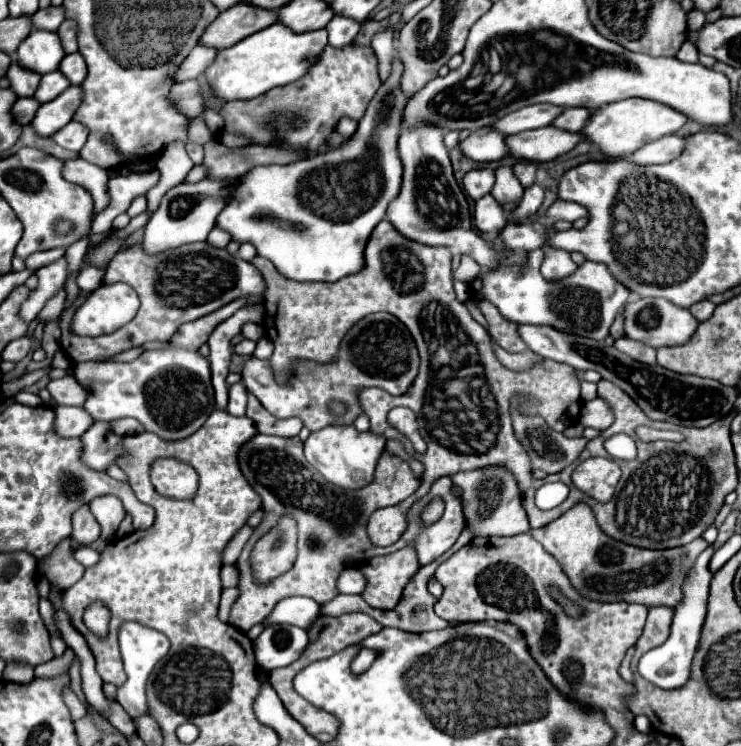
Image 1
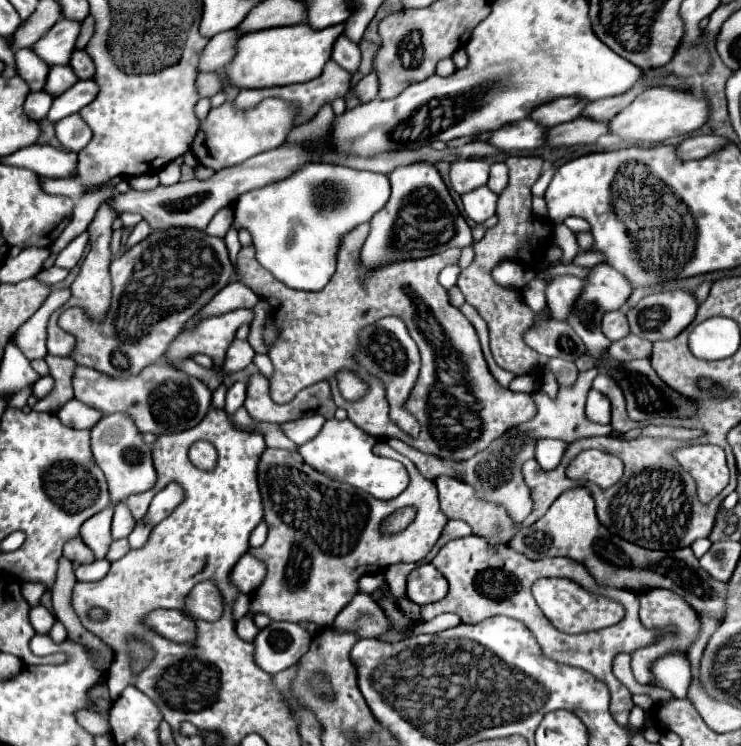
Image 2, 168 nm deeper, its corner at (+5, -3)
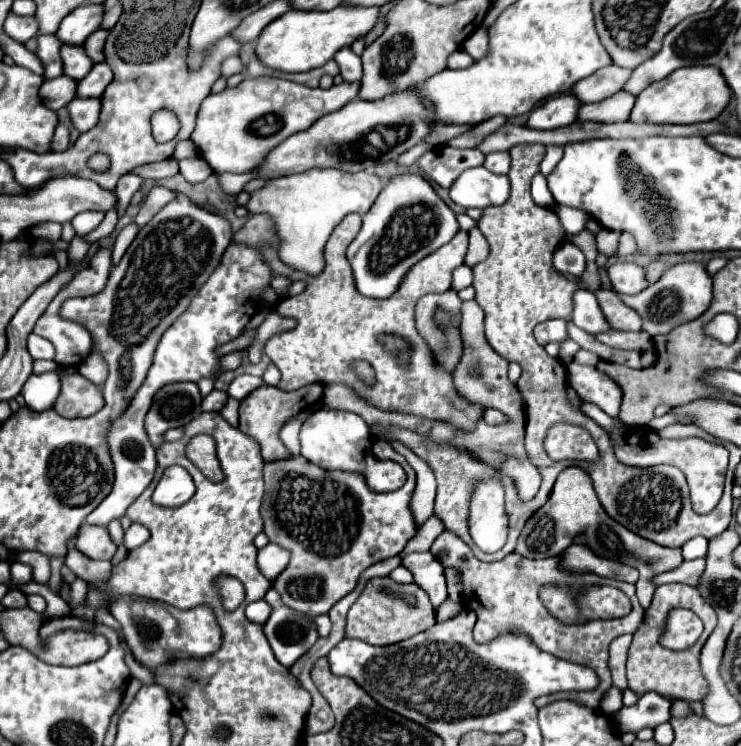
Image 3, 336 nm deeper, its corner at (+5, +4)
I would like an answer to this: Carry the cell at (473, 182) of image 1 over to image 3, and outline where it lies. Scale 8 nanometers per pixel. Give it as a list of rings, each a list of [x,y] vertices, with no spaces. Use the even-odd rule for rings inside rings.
[[[439,145],[419,157],[419,169],[423,171],[423,177],[449,189],[465,169],[483,165],[483,161],[485,155],[477,149],[453,149],[449,145]]]

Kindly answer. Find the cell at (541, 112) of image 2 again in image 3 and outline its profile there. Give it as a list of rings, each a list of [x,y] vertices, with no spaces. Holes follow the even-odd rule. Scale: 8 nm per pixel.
[[[607,65],[607,67],[601,67],[597,73],[577,81],[577,85],[573,85],[571,91],[573,95],[577,95],[581,103],[597,103],[621,91],[621,87],[627,83],[631,73],[633,73],[631,69]]]

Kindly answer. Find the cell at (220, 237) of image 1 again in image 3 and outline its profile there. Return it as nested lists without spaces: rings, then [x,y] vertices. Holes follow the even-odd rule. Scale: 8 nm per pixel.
[[[243,173],[243,175],[221,175],[221,187],[229,193],[229,195],[237,195],[245,189],[245,185],[255,179],[255,173]]]

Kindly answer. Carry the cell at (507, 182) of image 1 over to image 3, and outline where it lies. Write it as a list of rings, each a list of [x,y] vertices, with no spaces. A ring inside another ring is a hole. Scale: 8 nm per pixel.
[[[497,151],[497,153],[487,153],[485,155],[485,167],[491,171],[491,173],[499,173],[499,175],[505,175],[509,171],[509,153],[507,151]]]

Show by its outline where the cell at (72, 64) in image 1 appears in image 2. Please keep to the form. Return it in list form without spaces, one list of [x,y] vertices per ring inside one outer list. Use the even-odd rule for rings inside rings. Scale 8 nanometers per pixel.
[[[75,50],[75,52],[71,54],[69,66],[73,68],[73,72],[75,72],[75,76],[77,76],[79,80],[89,80],[89,78],[93,78],[95,68],[93,68],[93,62],[89,60],[89,56],[85,54],[85,50]]]

